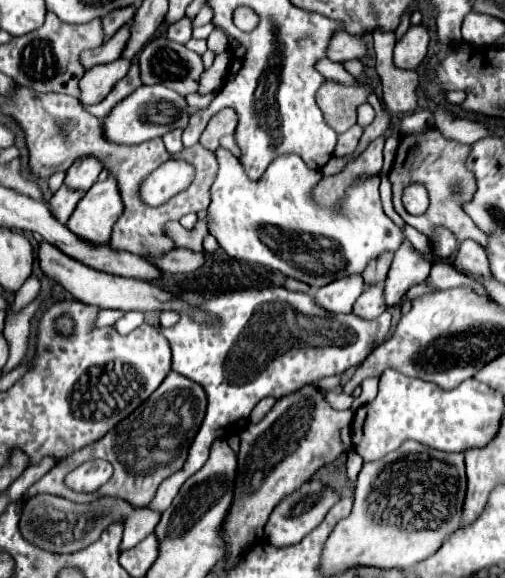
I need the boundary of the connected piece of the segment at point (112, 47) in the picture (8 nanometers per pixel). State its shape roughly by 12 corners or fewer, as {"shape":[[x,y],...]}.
{"shape":[[132,23],[108,43],[82,53],[86,69],[118,59],[130,39]]}

